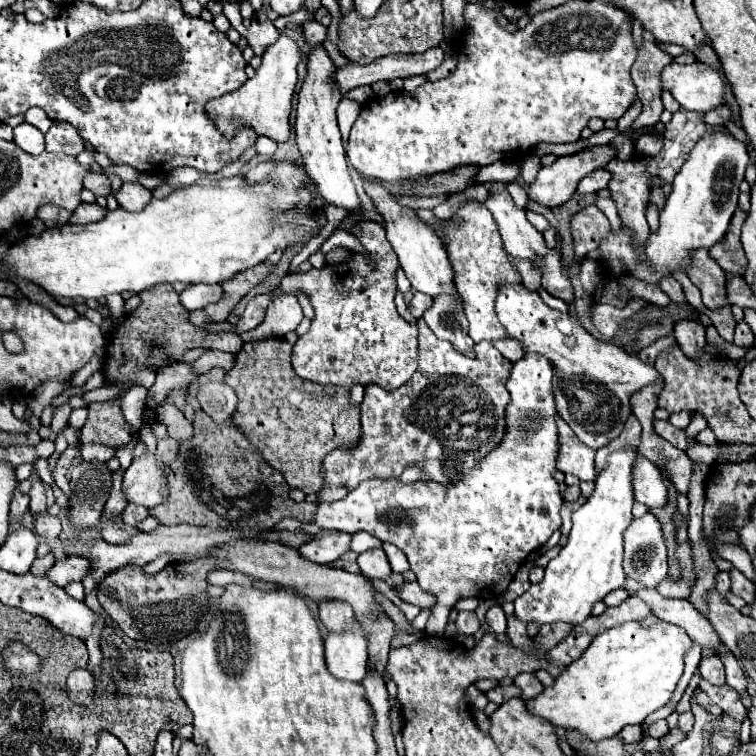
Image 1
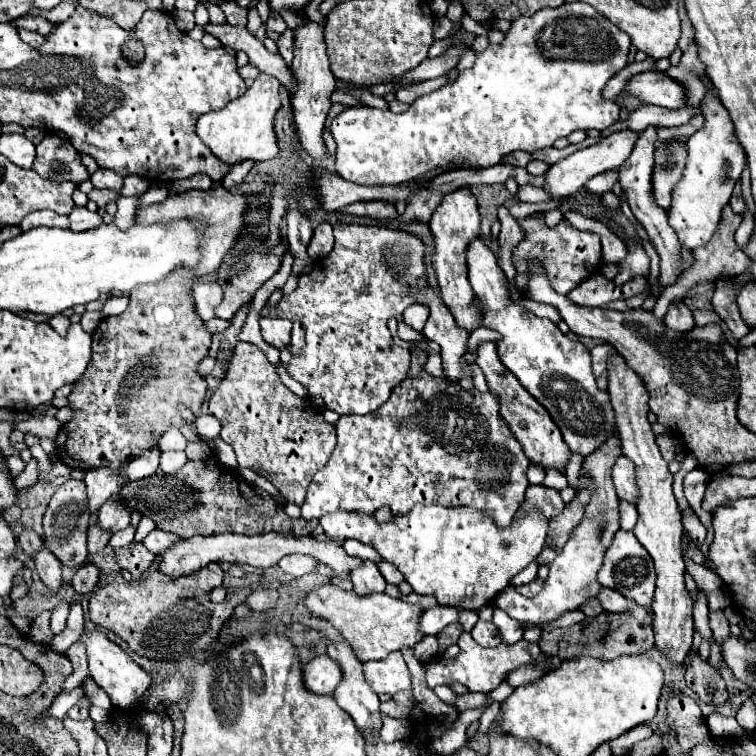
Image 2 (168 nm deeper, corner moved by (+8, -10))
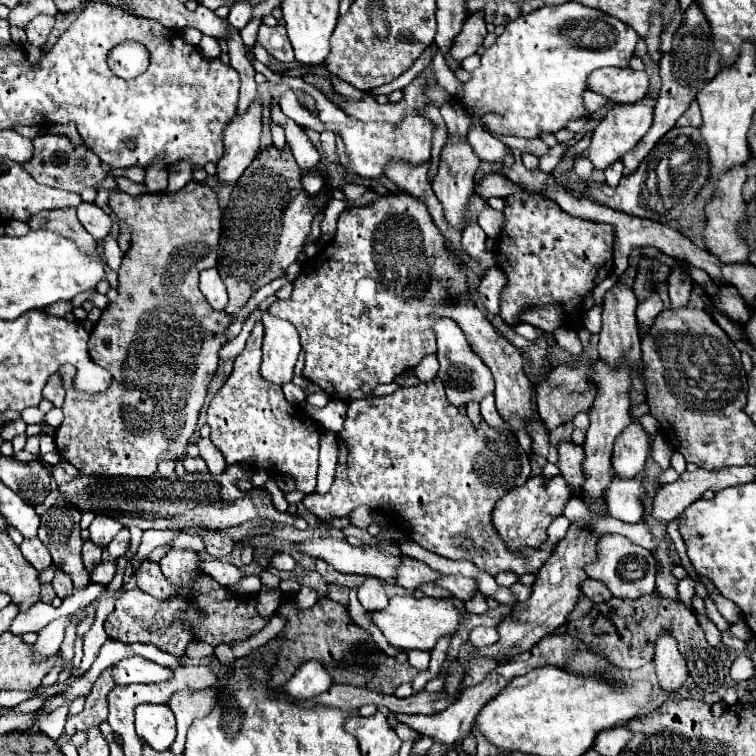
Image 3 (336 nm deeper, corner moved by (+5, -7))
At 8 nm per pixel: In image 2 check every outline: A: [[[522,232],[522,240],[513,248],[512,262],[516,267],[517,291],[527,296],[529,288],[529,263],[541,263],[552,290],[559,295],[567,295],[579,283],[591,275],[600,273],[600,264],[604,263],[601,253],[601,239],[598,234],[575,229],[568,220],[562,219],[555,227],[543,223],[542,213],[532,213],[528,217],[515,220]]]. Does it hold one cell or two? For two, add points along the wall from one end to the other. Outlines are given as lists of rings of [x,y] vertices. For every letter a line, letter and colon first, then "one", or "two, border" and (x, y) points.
A: one

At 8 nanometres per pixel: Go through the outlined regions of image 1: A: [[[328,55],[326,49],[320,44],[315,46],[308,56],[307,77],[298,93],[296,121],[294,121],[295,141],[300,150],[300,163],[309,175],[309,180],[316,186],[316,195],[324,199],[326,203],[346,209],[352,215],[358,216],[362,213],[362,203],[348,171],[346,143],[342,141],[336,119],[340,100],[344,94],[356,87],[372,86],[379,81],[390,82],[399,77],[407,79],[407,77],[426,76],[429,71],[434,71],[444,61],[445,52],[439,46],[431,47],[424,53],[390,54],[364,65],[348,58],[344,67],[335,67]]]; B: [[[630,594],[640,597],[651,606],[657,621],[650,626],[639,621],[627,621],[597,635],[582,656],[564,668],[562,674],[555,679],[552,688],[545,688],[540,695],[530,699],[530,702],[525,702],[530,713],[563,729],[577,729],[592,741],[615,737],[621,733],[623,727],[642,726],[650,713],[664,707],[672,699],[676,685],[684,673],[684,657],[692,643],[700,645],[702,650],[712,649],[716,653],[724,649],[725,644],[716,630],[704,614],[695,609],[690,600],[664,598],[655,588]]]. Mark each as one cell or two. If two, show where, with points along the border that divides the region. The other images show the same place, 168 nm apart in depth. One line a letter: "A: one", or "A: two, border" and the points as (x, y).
A: two, border (335, 67), (332, 72), (332, 82), (342, 96)
B: two, border (657, 620), (663, 619), (678, 624), (693, 642)

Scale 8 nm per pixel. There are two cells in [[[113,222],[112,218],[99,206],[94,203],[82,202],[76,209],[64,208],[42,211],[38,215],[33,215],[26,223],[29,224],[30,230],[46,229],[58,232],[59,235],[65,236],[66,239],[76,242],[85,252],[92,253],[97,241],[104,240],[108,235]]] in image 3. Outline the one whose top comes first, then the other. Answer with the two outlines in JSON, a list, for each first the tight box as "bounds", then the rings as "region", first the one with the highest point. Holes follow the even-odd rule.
[{"bounds":[76,202,113,241],"region":[[[82,202],[76,208],[77,219],[83,228],[95,238],[96,241],[104,240],[112,229],[113,220],[99,206],[94,203]]]},{"bounds":[26,208,97,253],"region":[[[75,208],[53,209],[33,215],[26,222],[30,230],[46,229],[73,240],[87,253],[94,252],[97,241],[79,222]]]}]

